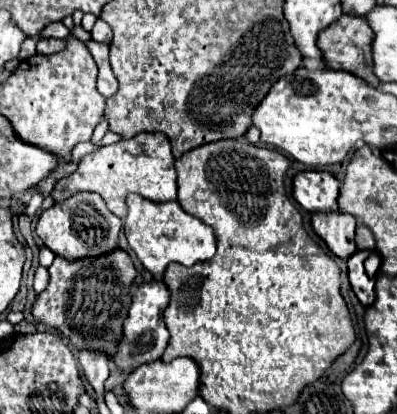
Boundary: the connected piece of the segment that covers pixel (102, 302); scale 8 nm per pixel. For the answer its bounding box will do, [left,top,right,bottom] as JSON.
[31,247,135,359]

